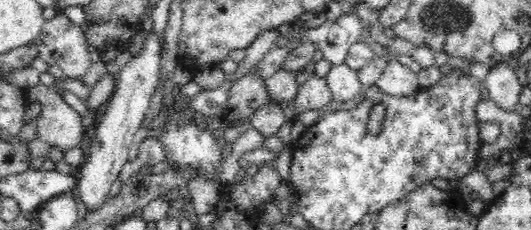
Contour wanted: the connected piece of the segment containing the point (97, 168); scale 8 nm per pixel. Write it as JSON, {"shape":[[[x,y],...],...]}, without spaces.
{"shape":[[[150,30],[148,38],[144,40],[140,52],[134,54],[130,63],[116,76],[114,95],[109,99],[106,113],[102,120],[97,121],[96,134],[92,137],[87,161],[79,167],[80,178],[77,180],[79,197],[86,205],[88,212],[100,210],[110,194],[110,186],[119,178],[122,167],[128,163],[129,148],[133,143],[136,132],[141,128],[149,108],[152,95],[159,85],[162,48],[162,36]]]}

